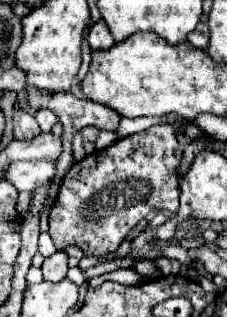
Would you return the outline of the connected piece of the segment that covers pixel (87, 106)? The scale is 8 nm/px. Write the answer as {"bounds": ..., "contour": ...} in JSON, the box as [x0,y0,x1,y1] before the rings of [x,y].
{"bounds":[26,88,120,148],"contour":[[[26,88],[28,92],[28,104],[32,110],[48,108],[52,110],[62,126],[64,126],[64,144],[62,148],[72,148],[72,138],[78,130],[84,126],[96,126],[102,130],[116,130],[120,116],[112,112],[108,106],[96,104],[92,100],[80,100],[70,92],[60,92],[60,94],[50,94],[38,88]]]}

